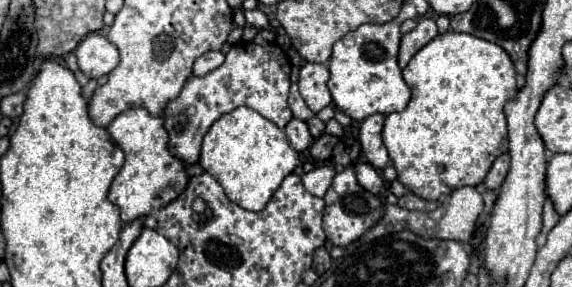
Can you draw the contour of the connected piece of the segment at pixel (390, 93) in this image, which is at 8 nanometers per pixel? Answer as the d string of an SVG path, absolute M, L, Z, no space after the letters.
M366 23L350 31L336 41L330 57L330 81L328 89L332 93L334 105L348 117L362 121L374 113L394 113L402 111L410 101L410 87L406 85L402 71L398 67L398 47L400 47L400 23L374 25Z

